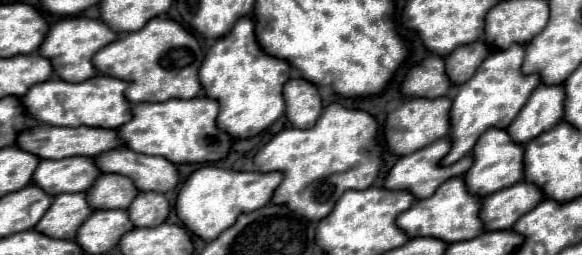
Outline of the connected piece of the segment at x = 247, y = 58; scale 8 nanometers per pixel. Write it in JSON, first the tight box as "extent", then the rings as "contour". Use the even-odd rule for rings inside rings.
{"extent":[198,17,290,139],"contour":[[[242,17],[230,35],[218,39],[206,53],[198,79],[208,99],[218,101],[220,113],[216,125],[234,139],[250,139],[270,127],[284,113],[282,87],[290,77],[290,65],[282,59],[266,55],[254,37],[254,21]]]}

